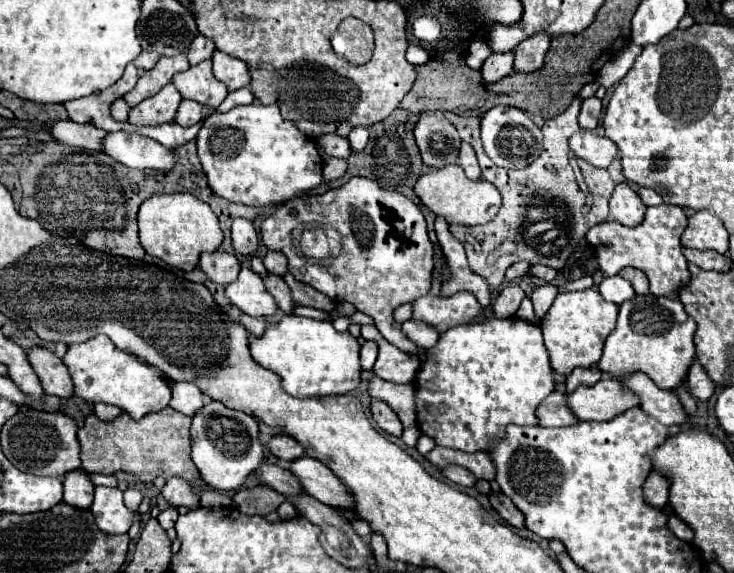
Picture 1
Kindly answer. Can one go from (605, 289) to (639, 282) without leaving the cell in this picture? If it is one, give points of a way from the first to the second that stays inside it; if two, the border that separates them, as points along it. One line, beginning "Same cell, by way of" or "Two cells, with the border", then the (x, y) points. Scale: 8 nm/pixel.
Two cells, with the border (619, 274), (620, 276), (622, 276), (622, 278), (625, 278), (626, 280), (628, 280), (628, 282), (630, 282), (632, 288), (634, 289), (635, 295)

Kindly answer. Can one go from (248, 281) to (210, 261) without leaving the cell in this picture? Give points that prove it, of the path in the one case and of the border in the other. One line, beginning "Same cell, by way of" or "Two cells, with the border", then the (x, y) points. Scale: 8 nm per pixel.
Two cells, with the border (225, 287), (228, 284), (234, 282), (234, 280), (236, 280), (238, 274), (240, 273), (240, 270), (243, 268), (243, 265)

